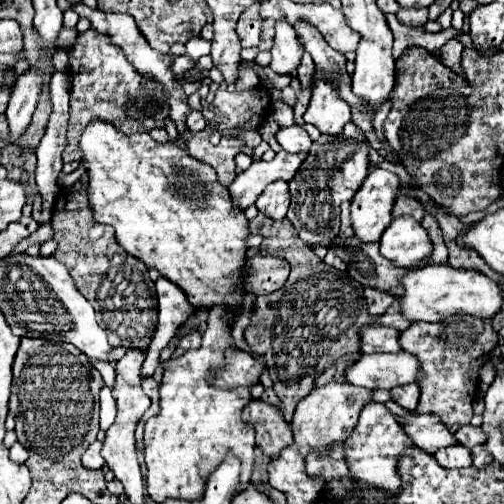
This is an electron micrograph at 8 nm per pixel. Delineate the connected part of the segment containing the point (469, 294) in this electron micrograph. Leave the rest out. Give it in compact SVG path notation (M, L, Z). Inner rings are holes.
M433 263L409 269L401 279L403 295L397 297L401 303L401 315L409 321L443 321L451 315L473 315L473 317L493 317L501 309L501 289L483 273L453 269L447 263Z

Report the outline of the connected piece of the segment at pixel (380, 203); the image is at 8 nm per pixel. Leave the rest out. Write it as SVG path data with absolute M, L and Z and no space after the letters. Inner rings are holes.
M381 167L373 169L351 201L351 221L361 241L379 241L391 223L391 209L399 195L399 177Z

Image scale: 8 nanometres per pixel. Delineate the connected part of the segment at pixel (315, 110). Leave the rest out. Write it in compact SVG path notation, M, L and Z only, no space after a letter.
M317 81L311 103L305 111L305 123L315 125L325 135L341 135L345 123L351 121L351 107L337 95L327 81Z

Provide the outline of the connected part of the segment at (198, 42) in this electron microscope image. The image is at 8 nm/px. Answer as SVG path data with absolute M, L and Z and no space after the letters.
M201 36L193 37L185 43L185 55L193 61L197 61L200 57L204 55L209 55L211 52L211 43L205 40Z

